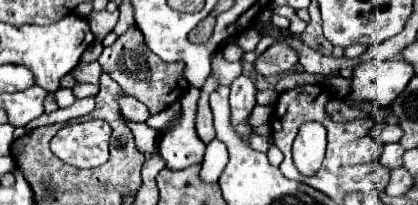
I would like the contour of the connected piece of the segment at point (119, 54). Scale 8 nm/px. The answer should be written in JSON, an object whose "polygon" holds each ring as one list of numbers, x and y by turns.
{"polygon":[[131,27,113,45,105,47,99,57,99,63,101,63,103,71,109,73,127,95,131,95,131,97,139,99,143,105,147,105,151,115,155,115,163,109,169,109,175,101,179,101,179,97,189,87,187,79,183,77,185,65,181,61,177,61,177,63,159,61,159,57,155,57,155,53,151,53,151,49,147,49,147,45,143,41,143,33,139,33,137,27]]}

